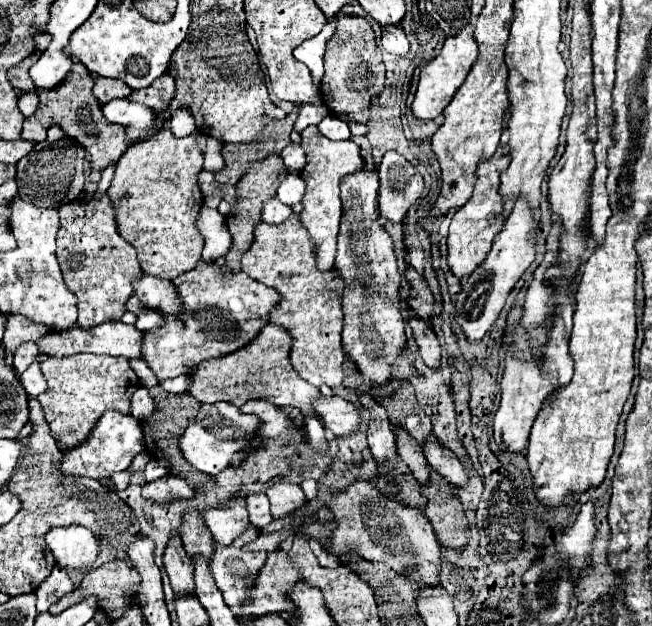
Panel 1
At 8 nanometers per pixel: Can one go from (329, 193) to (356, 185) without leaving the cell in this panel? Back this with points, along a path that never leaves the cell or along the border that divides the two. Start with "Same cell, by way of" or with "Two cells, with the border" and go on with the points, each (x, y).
Two cells, with the border (334, 269), (337, 240), (342, 218), (340, 185), (346, 177), (350, 177), (351, 174), (360, 173), (366, 167)

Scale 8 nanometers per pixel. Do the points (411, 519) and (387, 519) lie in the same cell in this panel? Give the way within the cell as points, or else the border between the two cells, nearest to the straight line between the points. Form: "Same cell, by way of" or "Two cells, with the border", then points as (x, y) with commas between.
Same cell, by way of (399, 521)

